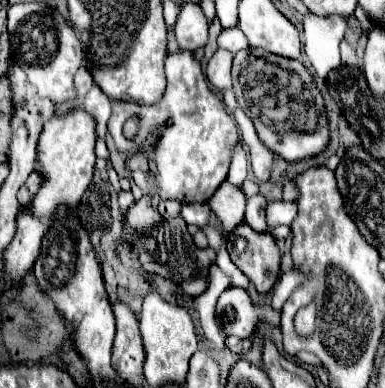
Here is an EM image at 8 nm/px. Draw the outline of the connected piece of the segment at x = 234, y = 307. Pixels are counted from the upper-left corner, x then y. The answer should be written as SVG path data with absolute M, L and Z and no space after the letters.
M233 286L221 294L215 316L221 330L227 336L233 334L237 338L249 338L259 324L279 326L279 314L275 312L273 306L265 302L253 304L245 290Z

